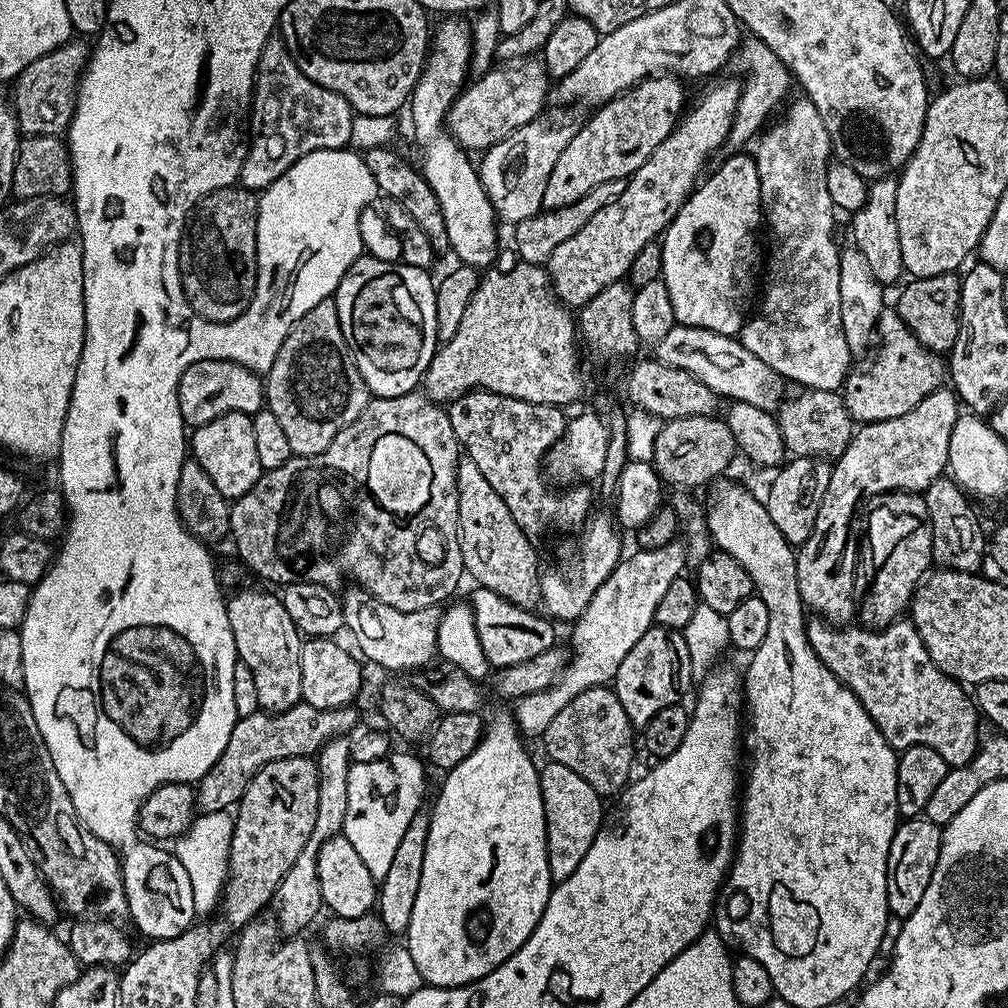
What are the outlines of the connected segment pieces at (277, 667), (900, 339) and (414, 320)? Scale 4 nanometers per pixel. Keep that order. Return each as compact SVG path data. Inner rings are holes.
M244 588L227 597L230 630L234 634L234 646L239 663L250 666L250 674L254 674L254 683L258 689L258 702L265 712L285 712L290 706L302 700L302 666L300 665L300 645L302 634L294 626L290 614L286 614L286 606L279 595L263 592L260 588Z
M886 306L880 315L880 321L876 323L875 335L880 340L880 349L872 360L872 368L864 364L861 368L853 367L844 380L842 395L846 410L852 419L860 424L872 424L875 420L889 420L890 418L902 418L902 414L910 414L926 394L934 394L946 380L946 360L943 355L924 348L914 338L914 334L902 322L902 318L896 313L895 307Z
M362 254L348 268L348 273L336 287L334 299L342 334L352 351L358 374L366 382L369 393L376 398L394 398L417 391L438 347L436 339L436 284L423 268L403 262L380 261Z

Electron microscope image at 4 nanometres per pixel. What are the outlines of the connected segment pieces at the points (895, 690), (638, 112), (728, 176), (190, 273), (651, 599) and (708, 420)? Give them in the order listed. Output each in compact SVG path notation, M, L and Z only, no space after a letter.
M812 618L806 624L808 641L821 662L856 695L858 702L862 702L866 714L870 714L878 730L882 730L886 742L897 750L910 746L930 746L930 750L938 750L938 754L942 754L952 768L961 768L971 762L982 739L982 720L973 697L964 693L966 688L961 681L947 676L932 661L911 619L901 618L875 630L863 626L852 627L829 624L823 618Z
M671 74L650 76L632 88L599 105L592 117L585 119L570 138L566 150L562 150L554 171L546 182L544 208L561 208L586 198L594 186L602 182L627 180L650 158L650 154L676 127L685 111L684 88L679 79Z
M744 154L722 161L716 173L693 191L664 229L660 244L662 279L670 290L676 323L733 338L739 337L757 299L760 228L762 232L756 162L751 155L740 155Z
M239 186L207 192L193 207L180 238L180 284L188 305L202 318L228 324L250 306L256 289L258 214L257 193Z
M679 539L672 540L666 546L658 546L658 550L641 548L633 553L633 556L625 555L620 563L614 566L610 578L606 578L606 582L602 582L602 586L594 590L594 598L590 598L590 606L586 606L586 610L582 610L582 614L571 625L573 656L571 652L570 659L565 663L555 682L548 688L538 690L534 694L526 694L515 701L514 719L517 729L525 737L543 737L546 726L550 726L550 721L569 702L574 702L578 694L582 694L587 688L603 688L615 681L618 666L622 666L622 658L626 658L626 654L634 650L638 638L642 638L642 634L646 634L646 630L654 626L658 602L662 594L666 594L670 582L674 582L674 578L682 575L686 568L686 548Z
M691 415L690 418L678 418L665 421L656 438L654 454L651 460L653 468L661 481L671 487L684 490L695 489L710 480L715 481L735 458L739 448L734 442L725 419L718 416Z

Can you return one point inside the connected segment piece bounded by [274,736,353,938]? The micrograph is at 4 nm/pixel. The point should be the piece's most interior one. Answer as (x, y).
(298, 900)

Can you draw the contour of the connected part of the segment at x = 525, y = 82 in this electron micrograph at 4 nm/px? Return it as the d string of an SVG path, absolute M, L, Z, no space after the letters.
M536 58L497 63L479 79L477 84L469 83L452 101L446 117L446 127L452 137L461 148L472 154L483 153L484 149L514 134L514 130L526 126L526 122L536 119L545 111L544 99L547 101L550 96L548 71Z

